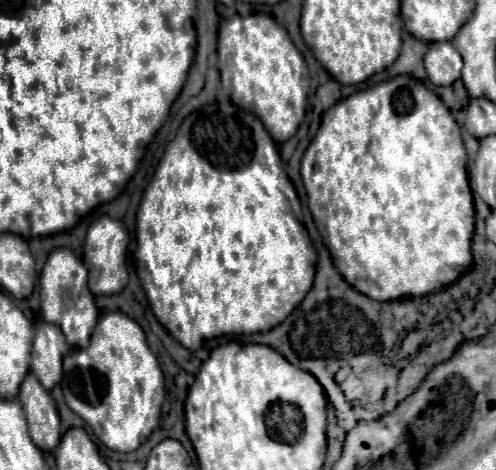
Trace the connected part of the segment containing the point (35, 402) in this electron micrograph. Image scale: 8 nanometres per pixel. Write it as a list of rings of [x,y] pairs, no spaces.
[[[29,372],[19,390],[19,402],[25,410],[29,434],[41,450],[53,450],[61,440],[61,422],[53,396],[41,388],[41,382]]]

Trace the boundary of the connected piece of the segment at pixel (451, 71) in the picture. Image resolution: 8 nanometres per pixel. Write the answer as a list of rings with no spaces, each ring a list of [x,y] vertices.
[[[435,42],[425,54],[427,76],[437,86],[451,86],[461,78],[461,66],[461,56],[449,42]]]

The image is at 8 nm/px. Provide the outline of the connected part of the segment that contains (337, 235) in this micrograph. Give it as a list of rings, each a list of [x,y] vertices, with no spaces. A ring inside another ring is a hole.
[[[397,76],[393,80],[383,81],[373,88],[355,92],[335,106],[331,106],[321,120],[321,126],[315,134],[315,140],[311,142],[309,150],[303,156],[303,170],[309,170],[309,176],[303,180],[309,196],[309,210],[313,214],[313,220],[323,234],[325,246],[331,252],[331,258],[335,268],[343,274],[343,278],[359,292],[365,296],[377,300],[377,302],[389,302],[389,300],[399,300],[407,296],[425,296],[431,294],[433,290],[441,290],[455,282],[471,264],[471,238],[473,238],[473,228],[475,228],[475,208],[473,208],[473,194],[467,182],[467,154],[465,146],[461,140],[461,130],[457,122],[453,120],[449,108],[435,96],[431,90],[427,90],[421,82],[413,80],[413,84],[399,84],[397,80],[413,80],[407,76]]]

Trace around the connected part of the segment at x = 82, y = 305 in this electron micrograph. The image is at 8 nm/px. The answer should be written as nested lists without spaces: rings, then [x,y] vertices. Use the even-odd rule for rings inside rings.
[[[57,248],[49,254],[41,278],[39,278],[39,298],[41,298],[41,314],[45,322],[53,322],[61,326],[67,344],[73,348],[87,348],[91,332],[95,328],[99,310],[95,306],[94,295],[88,285],[88,270],[81,258],[75,256],[67,248]]]

